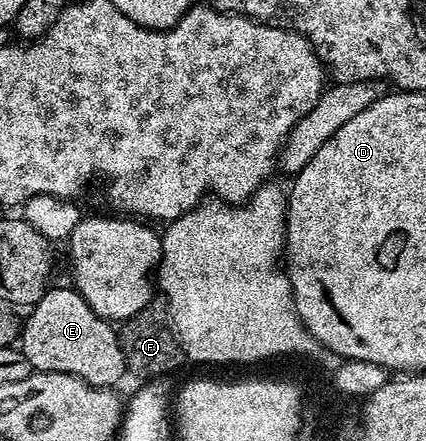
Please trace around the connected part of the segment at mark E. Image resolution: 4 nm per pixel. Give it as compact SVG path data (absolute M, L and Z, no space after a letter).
M48 287L46 294L30 309L27 321L21 324L21 350L25 358L29 358L32 369L36 372L60 372L76 376L78 380L84 380L86 384L92 384L95 388L111 388L115 386L127 372L126 358L123 356L120 344L120 333L108 321L101 319L85 302L80 292L74 287L55 288Z

